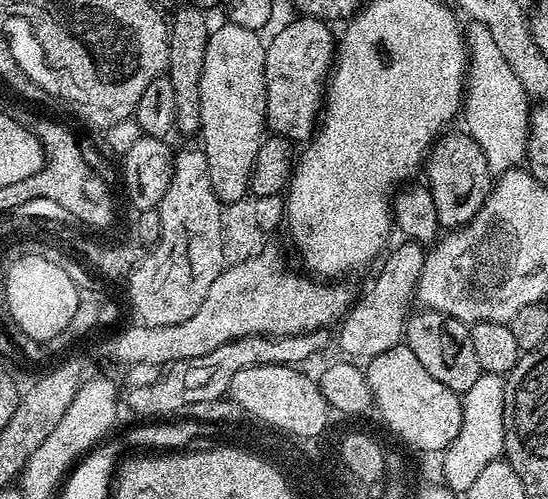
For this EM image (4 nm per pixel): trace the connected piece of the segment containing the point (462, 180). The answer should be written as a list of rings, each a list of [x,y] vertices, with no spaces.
[[[445,131],[426,157],[426,187],[434,198],[434,210],[438,210],[438,222],[444,230],[455,230],[472,221],[478,210],[482,210],[494,183],[494,174],[486,162],[486,154],[482,154],[482,146],[478,146],[467,131],[452,131]]]

